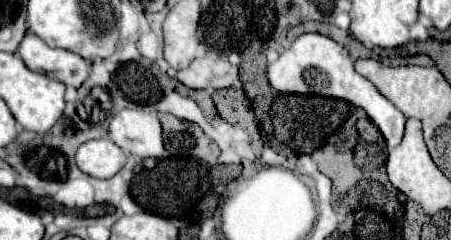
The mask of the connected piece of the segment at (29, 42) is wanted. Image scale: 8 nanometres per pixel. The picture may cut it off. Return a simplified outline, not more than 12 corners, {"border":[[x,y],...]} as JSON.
{"border":[[31,31],[17,53],[31,71],[81,87],[87,59]]}

